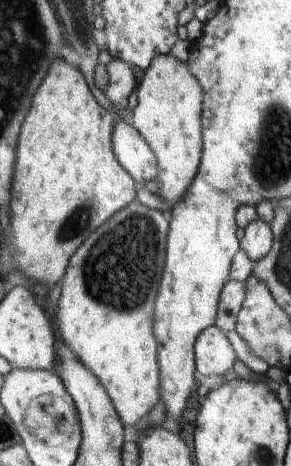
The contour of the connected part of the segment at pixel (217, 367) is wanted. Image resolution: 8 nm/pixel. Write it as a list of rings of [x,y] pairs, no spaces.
[[[218,327],[207,328],[198,337],[197,346],[197,369],[203,377],[212,375],[228,376],[233,370],[233,362],[237,355],[233,350],[226,333]]]

